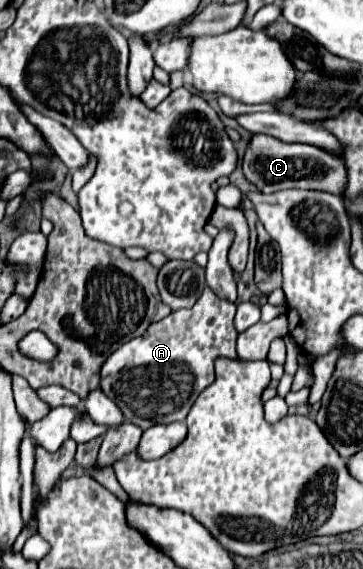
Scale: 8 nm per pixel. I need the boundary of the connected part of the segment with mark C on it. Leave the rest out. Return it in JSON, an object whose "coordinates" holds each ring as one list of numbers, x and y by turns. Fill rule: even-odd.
{"coordinates":[[252,135,242,157,242,173,244,179,256,185,260,193,276,193,282,189,318,189,340,195,346,189,344,159,328,155,312,145,282,143,268,135]]}

